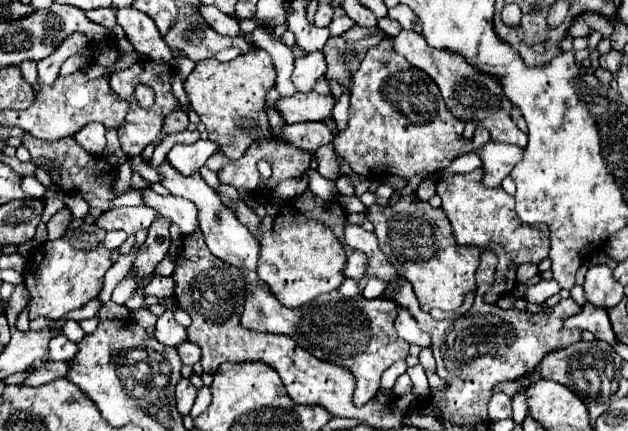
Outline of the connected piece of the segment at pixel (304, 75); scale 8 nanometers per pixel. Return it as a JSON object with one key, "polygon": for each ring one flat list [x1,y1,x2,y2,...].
{"polygon":[[313,51,295,59,295,69,291,79,297,91,311,91,315,81,323,77,323,73,325,73,325,57,321,51]]}

